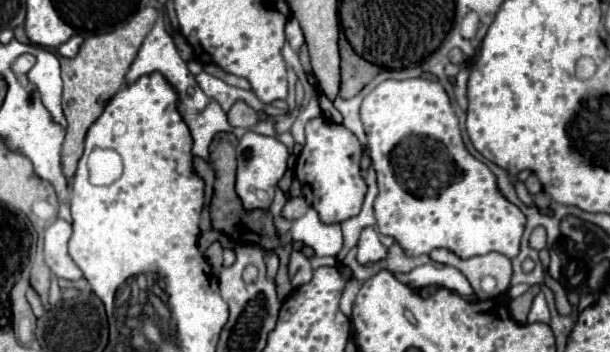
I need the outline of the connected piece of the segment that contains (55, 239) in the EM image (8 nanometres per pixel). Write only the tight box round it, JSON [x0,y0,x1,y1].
[44,220,82,280]

